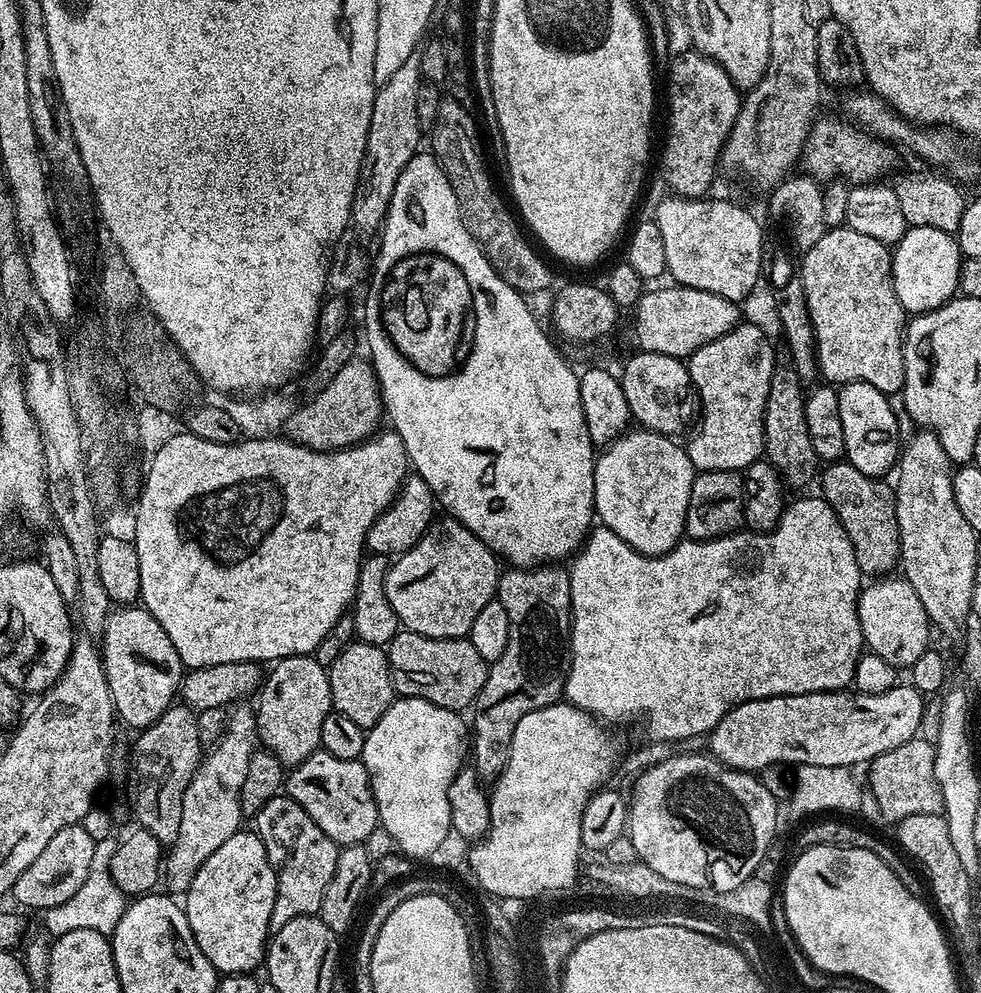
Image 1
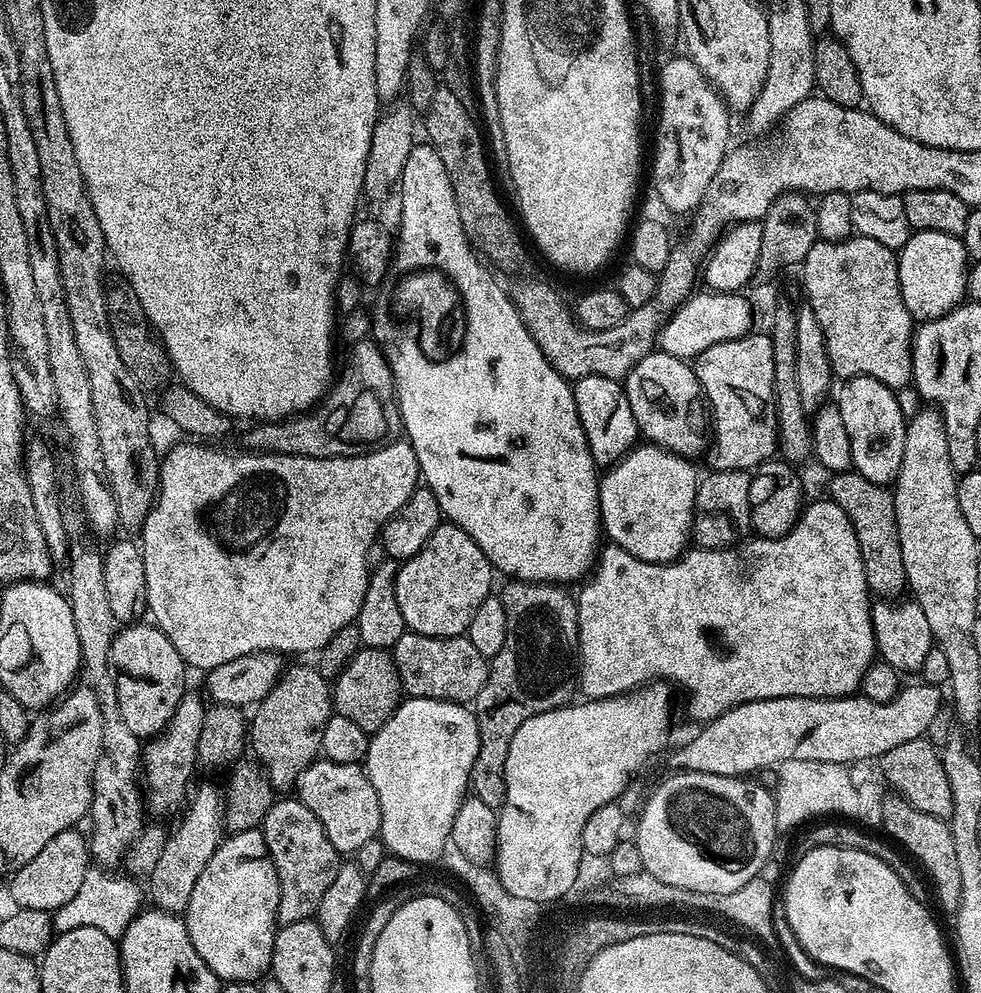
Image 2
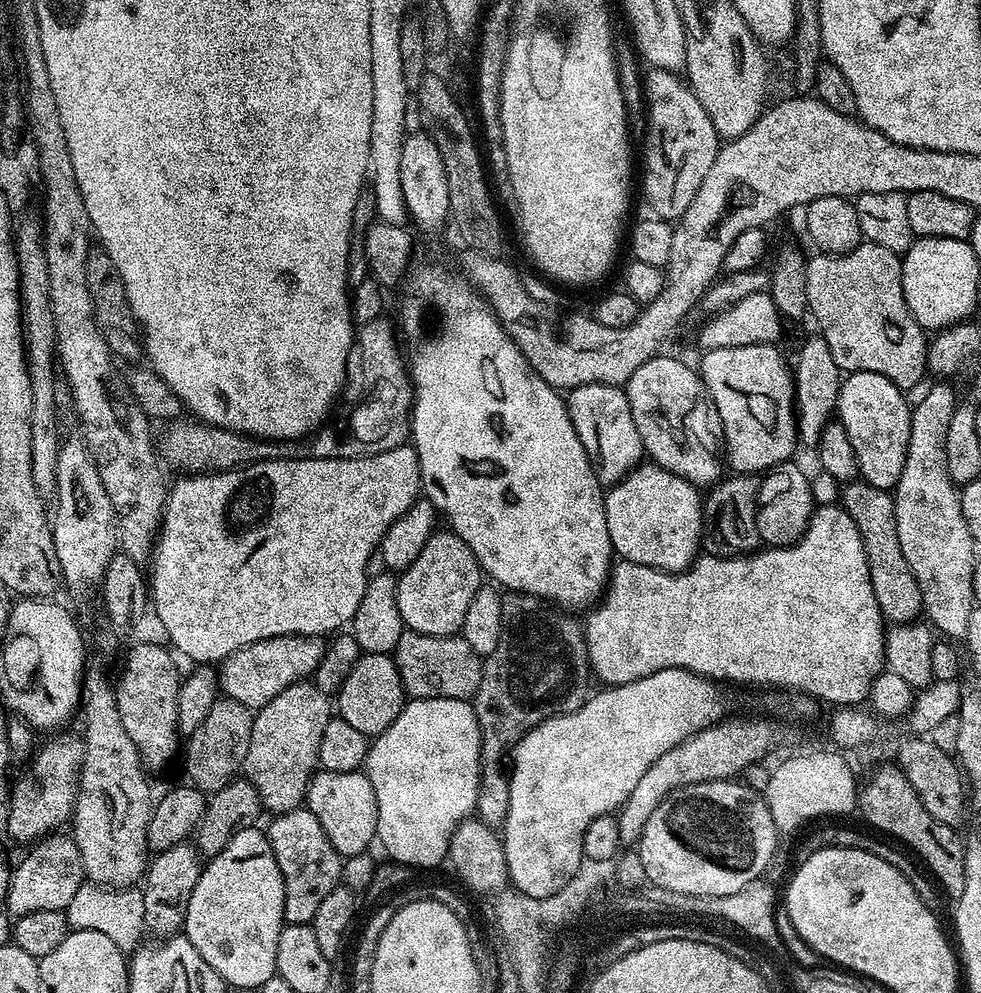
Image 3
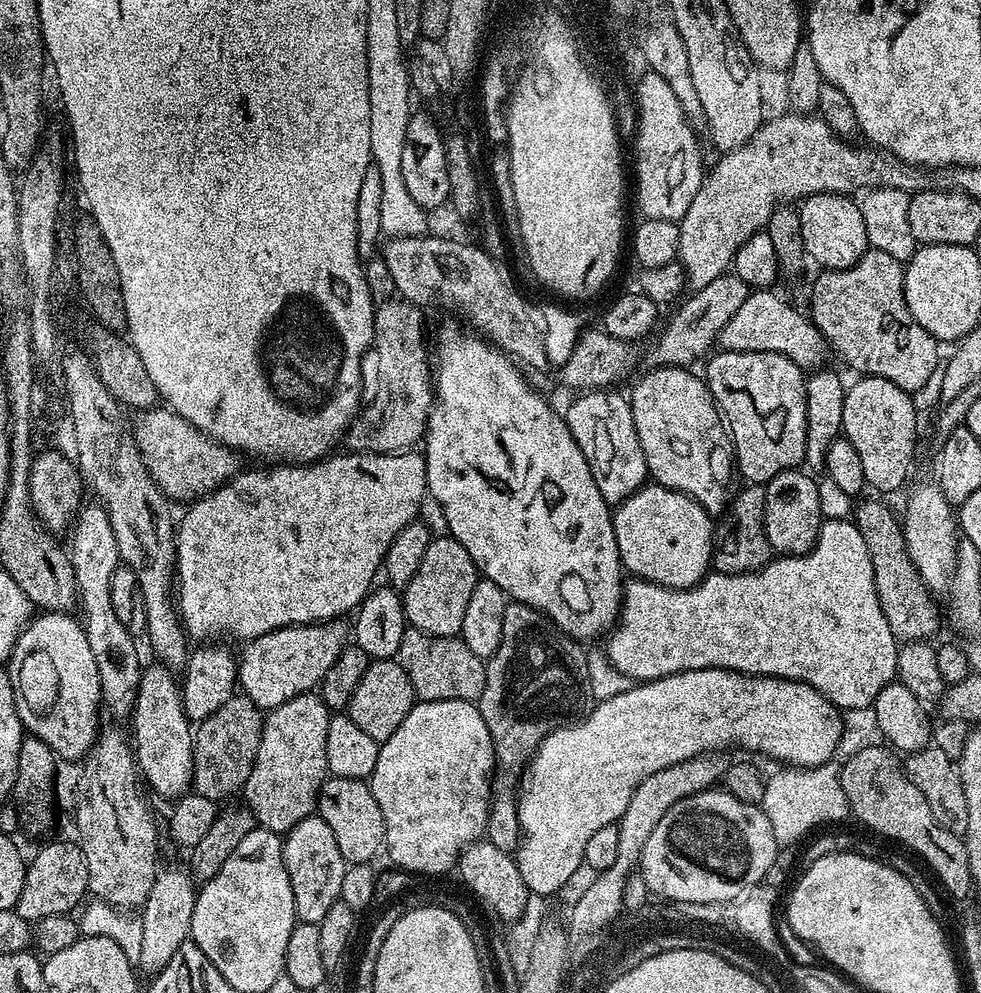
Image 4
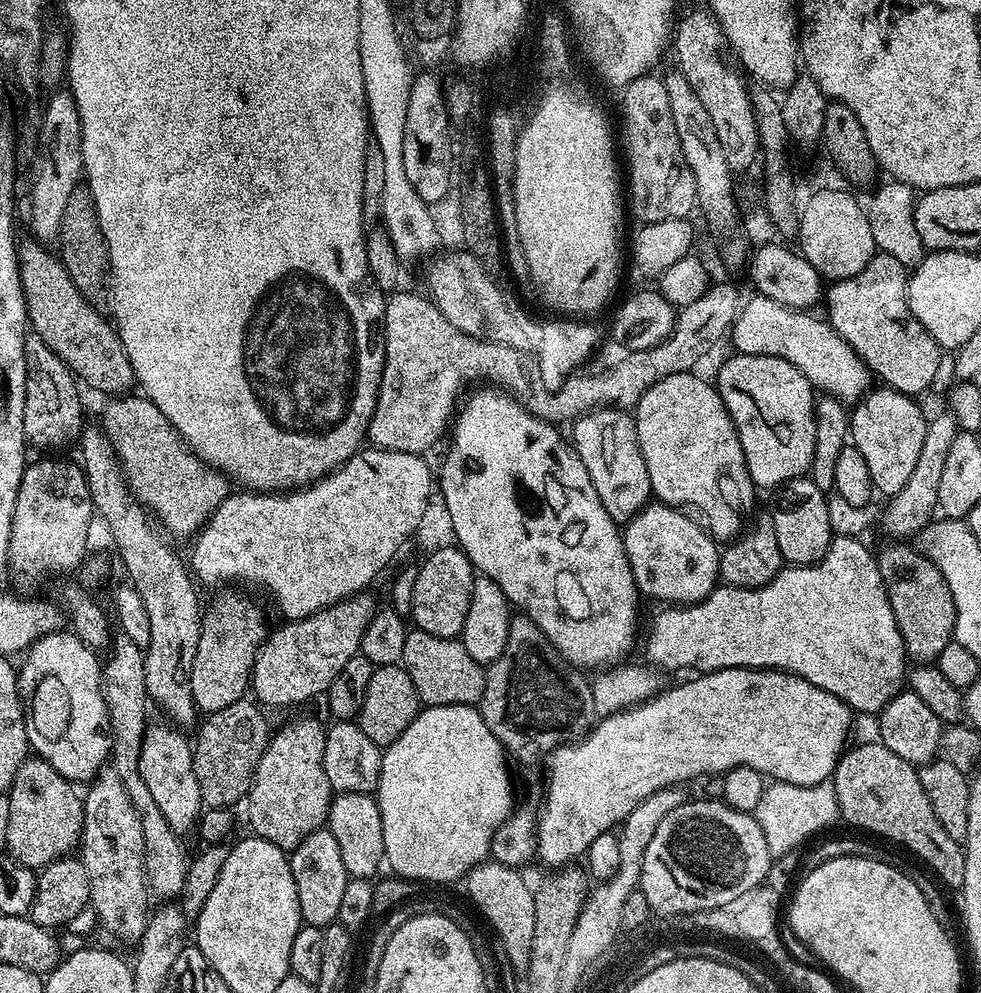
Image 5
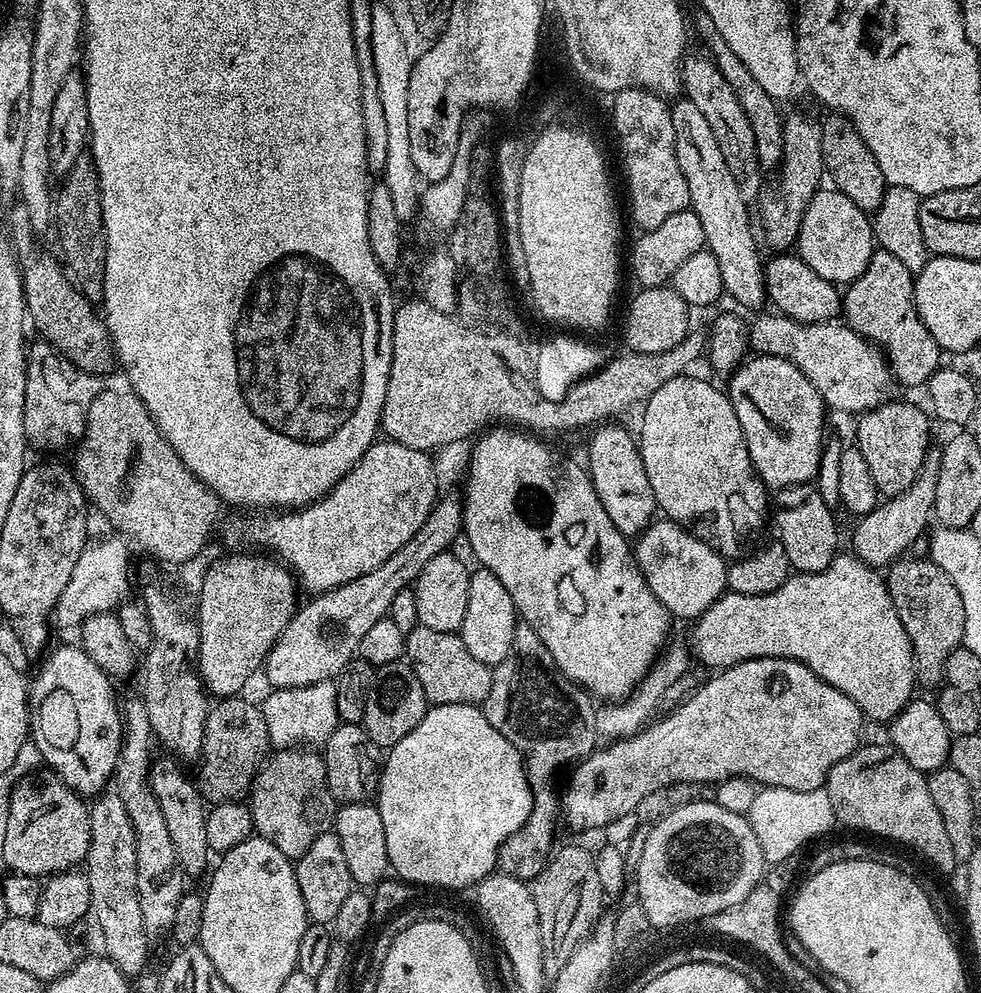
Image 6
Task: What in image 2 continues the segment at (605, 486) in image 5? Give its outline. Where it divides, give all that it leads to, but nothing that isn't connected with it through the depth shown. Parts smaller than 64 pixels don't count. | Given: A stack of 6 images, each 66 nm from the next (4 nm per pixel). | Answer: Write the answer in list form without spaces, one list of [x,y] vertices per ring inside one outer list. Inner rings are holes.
[[[587,376],[572,384],[572,393],[578,406],[578,418],[582,422],[586,442],[590,446],[590,454],[597,469],[607,470],[636,447],[640,436],[640,428],[634,422],[634,410],[630,410],[624,385],[621,381],[610,378]]]

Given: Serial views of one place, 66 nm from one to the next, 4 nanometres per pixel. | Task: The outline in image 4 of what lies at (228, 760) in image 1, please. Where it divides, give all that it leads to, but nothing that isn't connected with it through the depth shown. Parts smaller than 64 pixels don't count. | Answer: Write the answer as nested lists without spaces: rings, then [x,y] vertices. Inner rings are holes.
[[[176,868],[157,871],[153,885],[150,886],[149,896],[142,905],[139,917],[142,924],[142,943],[140,960],[137,964],[139,971],[146,976],[153,976],[162,971],[170,962],[170,958],[177,953],[182,945],[189,943],[192,934],[192,925],[196,914],[196,894],[194,881],[187,871],[179,872]]]

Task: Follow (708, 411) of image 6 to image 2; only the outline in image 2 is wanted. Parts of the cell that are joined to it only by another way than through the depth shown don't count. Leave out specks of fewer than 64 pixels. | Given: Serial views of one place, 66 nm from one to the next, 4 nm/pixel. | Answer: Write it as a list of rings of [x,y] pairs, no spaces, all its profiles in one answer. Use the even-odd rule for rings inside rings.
[[[653,350],[628,372],[623,385],[630,410],[634,410],[634,422],[647,443],[657,444],[659,448],[685,458],[695,458],[700,451],[705,451],[710,420],[706,415],[705,401],[701,399],[700,380],[689,361]]]

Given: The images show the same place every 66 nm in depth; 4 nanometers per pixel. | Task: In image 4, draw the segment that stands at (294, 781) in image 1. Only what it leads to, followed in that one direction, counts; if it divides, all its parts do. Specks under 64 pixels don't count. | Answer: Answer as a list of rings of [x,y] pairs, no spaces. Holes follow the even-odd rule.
[[[332,776],[324,781],[318,797],[318,815],[330,826],[330,831],[342,850],[342,858],[349,864],[375,861],[376,851],[385,847],[382,810],[365,781]]]

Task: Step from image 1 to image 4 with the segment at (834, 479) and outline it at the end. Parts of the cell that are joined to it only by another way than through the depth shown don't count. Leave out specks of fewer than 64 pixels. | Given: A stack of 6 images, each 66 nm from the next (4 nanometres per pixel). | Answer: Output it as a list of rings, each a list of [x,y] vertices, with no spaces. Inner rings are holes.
[[[863,500],[856,508],[854,523],[872,555],[874,586],[878,590],[878,602],[882,602],[882,614],[886,614],[886,622],[890,622],[897,642],[927,641],[940,624],[940,612],[932,601],[935,600],[933,593],[922,582],[906,550],[901,517],[897,513],[895,516],[880,500]]]

